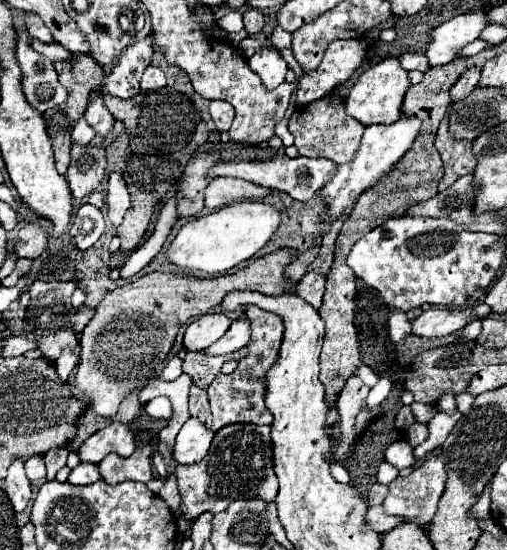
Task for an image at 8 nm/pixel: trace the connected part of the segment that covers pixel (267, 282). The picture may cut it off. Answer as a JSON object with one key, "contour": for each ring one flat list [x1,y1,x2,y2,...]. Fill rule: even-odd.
{"contour":[[277,250,257,258,243,270,211,278,151,272,109,292,97,306,97,310,107,312,95,310,95,316,81,332,81,362,77,366,75,382,89,396,89,406,99,416,113,418,121,400,129,392,141,388,153,374,161,374,179,328,191,316,207,314,219,308,223,296,233,290,251,290,269,296,283,294,283,270,293,258,291,250],[125,318,131,318,133,322,125,322]]}

